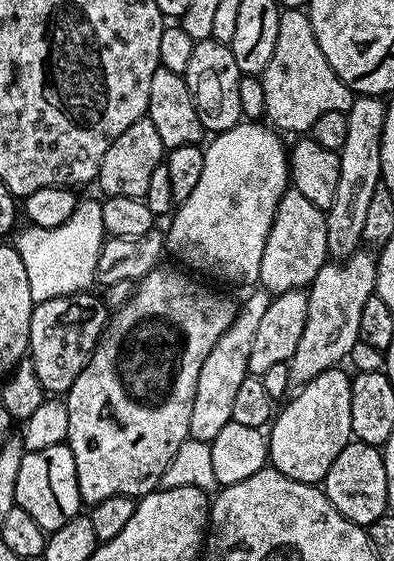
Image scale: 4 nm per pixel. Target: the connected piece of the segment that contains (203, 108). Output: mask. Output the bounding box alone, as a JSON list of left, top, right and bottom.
[183,38,243,135]

